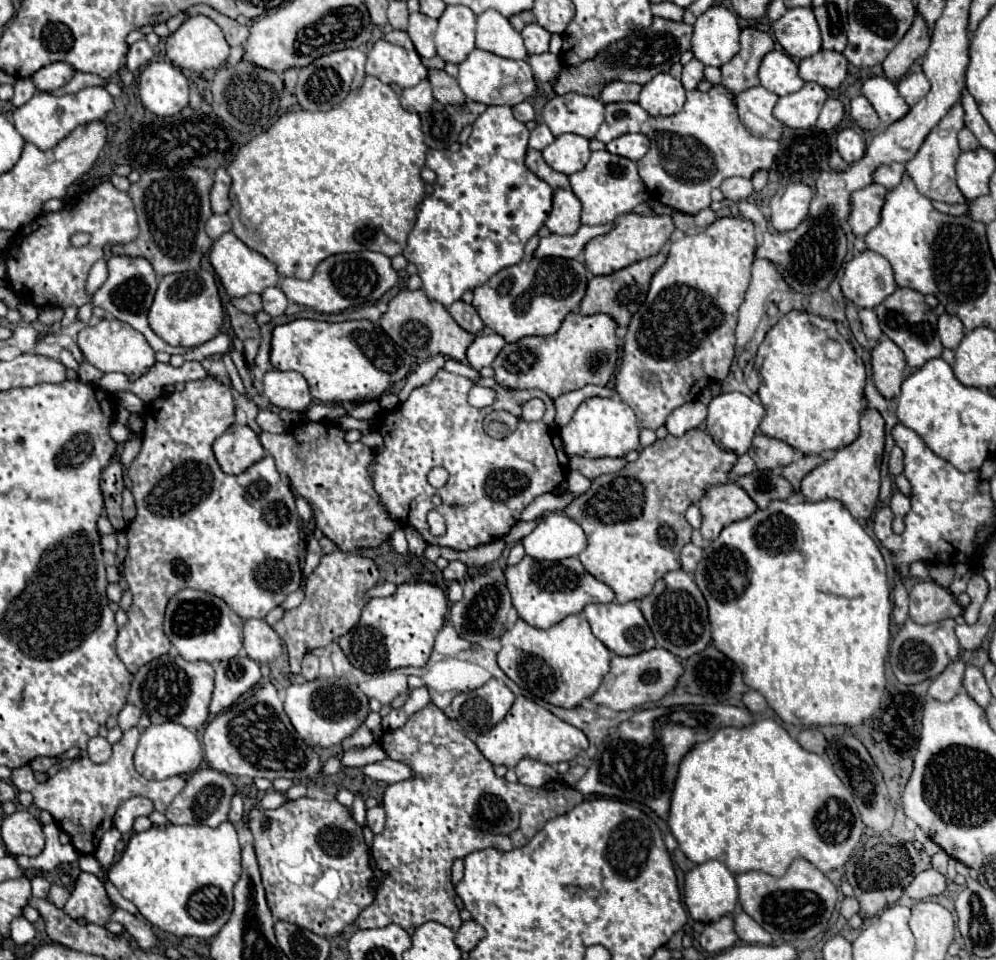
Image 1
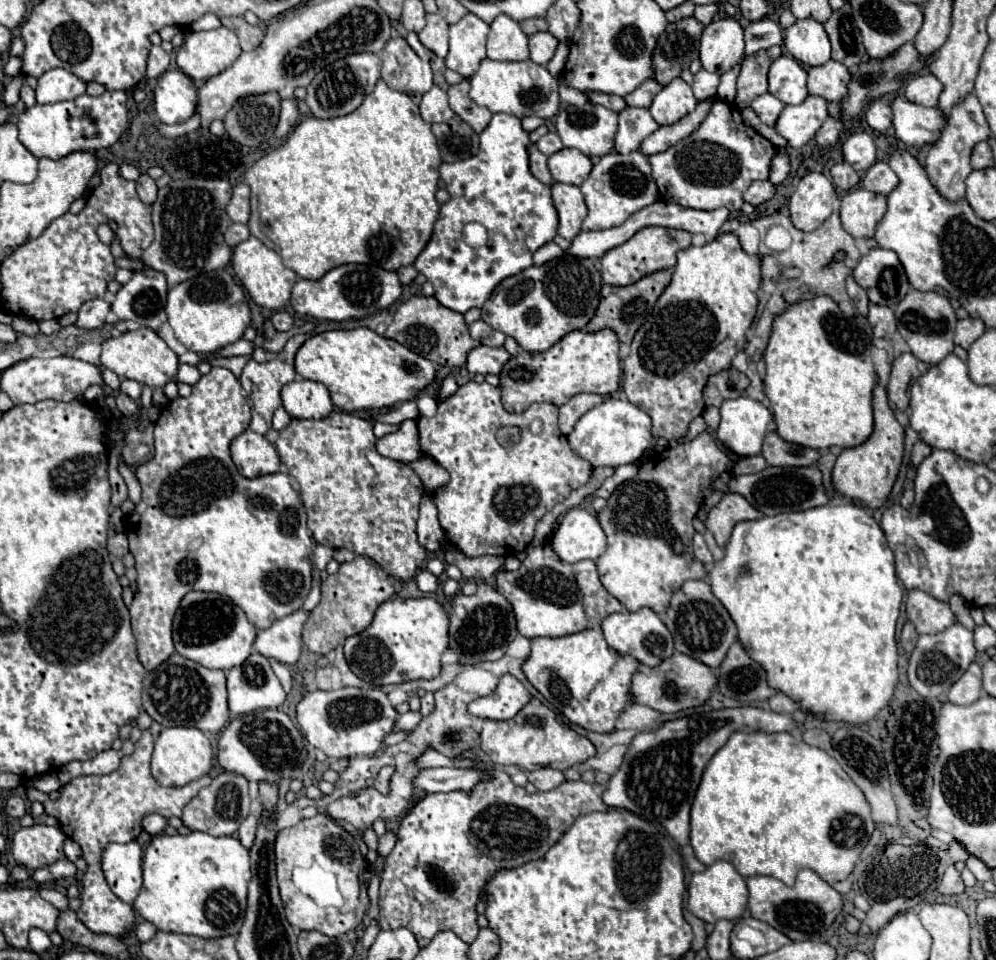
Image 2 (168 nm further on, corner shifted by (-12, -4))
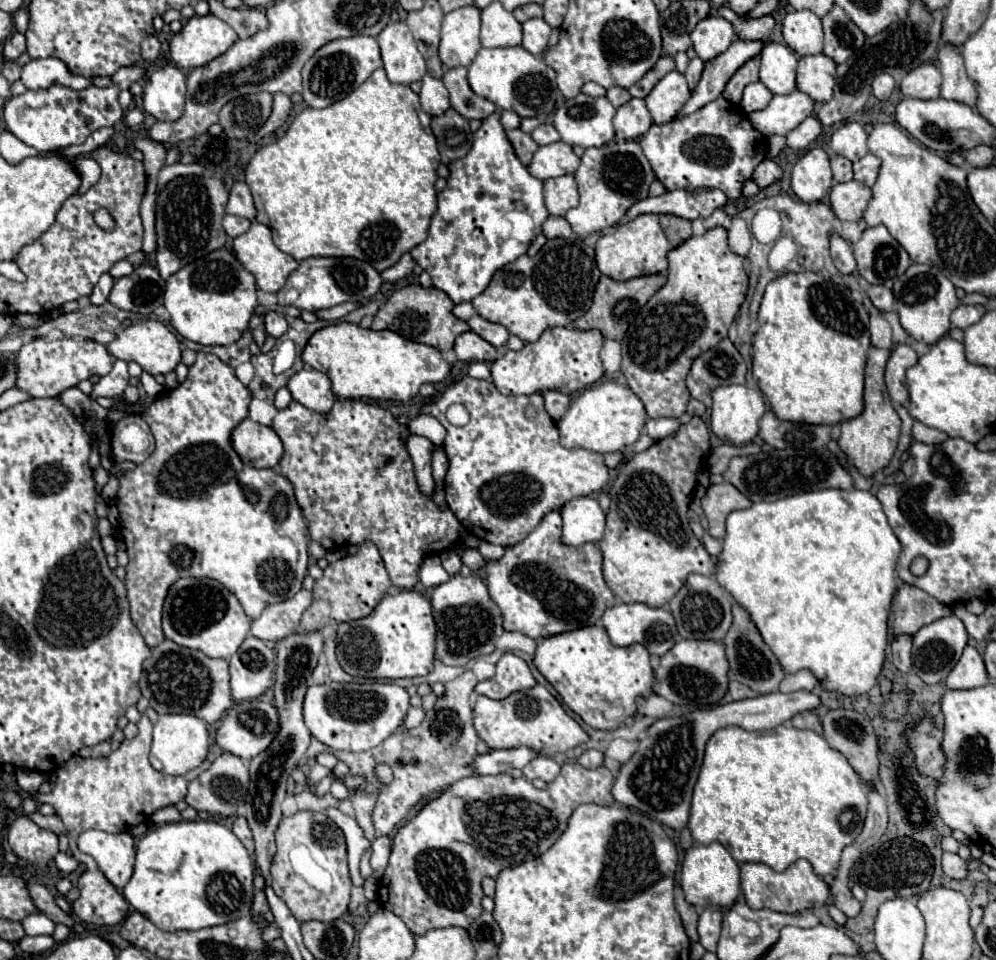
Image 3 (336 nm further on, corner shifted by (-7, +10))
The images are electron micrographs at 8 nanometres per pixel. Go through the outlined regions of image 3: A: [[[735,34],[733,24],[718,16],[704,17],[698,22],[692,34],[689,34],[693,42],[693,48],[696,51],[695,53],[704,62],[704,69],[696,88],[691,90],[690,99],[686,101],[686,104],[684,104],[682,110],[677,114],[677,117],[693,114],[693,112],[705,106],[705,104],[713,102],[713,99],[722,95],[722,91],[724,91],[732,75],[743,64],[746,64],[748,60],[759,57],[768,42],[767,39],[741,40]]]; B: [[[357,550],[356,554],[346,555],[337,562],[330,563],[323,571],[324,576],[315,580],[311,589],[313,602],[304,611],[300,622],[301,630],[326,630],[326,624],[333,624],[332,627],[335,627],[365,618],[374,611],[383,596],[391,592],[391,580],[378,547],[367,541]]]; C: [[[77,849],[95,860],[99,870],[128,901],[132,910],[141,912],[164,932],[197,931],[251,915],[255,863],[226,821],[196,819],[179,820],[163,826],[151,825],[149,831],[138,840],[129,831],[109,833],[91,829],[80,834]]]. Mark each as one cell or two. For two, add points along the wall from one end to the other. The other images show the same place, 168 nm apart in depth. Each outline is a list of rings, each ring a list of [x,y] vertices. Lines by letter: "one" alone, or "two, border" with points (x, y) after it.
A: two, border (736, 36), (723, 52), (704, 63)
B: one
C: two, border (136, 840), (133, 870), (120, 891)

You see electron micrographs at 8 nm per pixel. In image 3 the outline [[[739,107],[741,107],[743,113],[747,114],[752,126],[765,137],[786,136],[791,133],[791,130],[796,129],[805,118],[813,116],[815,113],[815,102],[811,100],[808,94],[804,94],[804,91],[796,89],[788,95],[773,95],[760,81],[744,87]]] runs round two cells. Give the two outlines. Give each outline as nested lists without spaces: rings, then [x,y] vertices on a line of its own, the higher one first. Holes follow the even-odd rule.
[[[762,82],[750,83],[744,87],[739,107],[741,107],[743,113],[750,115],[752,112],[766,108],[772,97],[772,92]]]
[[[796,89],[788,95],[773,95],[766,108],[752,112],[747,118],[765,137],[786,136],[805,118],[813,116],[814,108],[815,102],[810,96]]]

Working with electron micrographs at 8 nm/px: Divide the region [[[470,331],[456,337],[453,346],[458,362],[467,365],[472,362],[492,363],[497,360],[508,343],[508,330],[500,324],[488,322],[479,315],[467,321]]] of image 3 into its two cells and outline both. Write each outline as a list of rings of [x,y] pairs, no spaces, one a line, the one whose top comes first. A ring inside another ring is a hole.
[[[479,315],[472,316],[472,318],[468,319],[467,323],[471,330],[480,335],[480,338],[491,343],[492,346],[495,346],[500,351],[505,350],[506,343],[508,343],[511,334],[504,326],[488,322],[488,320],[484,320]]]
[[[471,329],[456,337],[453,349],[458,362],[460,364],[465,362],[464,365],[472,362],[487,362],[490,364],[497,360],[501,354],[499,349],[480,338],[480,335]]]

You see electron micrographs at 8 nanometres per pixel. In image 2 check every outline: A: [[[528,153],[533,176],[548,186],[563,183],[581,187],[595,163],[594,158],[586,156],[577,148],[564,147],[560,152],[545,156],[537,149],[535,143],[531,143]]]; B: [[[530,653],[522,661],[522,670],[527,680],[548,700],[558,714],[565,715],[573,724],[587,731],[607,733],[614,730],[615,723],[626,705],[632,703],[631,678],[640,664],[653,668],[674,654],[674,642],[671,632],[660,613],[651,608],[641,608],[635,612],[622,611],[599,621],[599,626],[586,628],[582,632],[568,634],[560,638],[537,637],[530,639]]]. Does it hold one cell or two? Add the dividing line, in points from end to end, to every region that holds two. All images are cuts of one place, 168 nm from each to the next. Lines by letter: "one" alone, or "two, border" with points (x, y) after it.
A: two, border (548, 156), (547, 167), (555, 183)
B: two, border (599, 626), (604, 640), (609, 645), (621, 653), (632, 655), (640, 663)

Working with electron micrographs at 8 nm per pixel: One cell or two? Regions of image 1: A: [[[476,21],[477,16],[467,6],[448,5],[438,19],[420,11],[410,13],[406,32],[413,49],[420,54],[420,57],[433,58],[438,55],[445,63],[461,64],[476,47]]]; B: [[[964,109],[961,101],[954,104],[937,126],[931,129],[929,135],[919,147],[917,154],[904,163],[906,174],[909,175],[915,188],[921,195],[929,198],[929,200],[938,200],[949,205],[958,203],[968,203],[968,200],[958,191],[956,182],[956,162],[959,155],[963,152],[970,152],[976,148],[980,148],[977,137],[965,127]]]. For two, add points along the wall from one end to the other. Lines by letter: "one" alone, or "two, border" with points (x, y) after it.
A: two, border (438, 19), (433, 35), (436, 54)
B: two, border (964, 127), (957, 134), (958, 148), (961, 153)

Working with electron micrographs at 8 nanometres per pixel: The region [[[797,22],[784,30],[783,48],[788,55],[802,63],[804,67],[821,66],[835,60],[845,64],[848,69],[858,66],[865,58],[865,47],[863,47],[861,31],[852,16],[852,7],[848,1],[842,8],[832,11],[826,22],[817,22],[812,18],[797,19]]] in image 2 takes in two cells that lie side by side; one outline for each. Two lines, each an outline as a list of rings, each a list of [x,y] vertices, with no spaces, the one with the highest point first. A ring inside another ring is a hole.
[[[848,1],[842,8],[832,11],[830,18],[823,23],[832,46],[831,59],[845,64],[848,69],[858,66],[865,58],[861,31],[852,16]]]
[[[812,18],[796,21],[784,30],[785,52],[806,68],[829,62],[832,46],[823,23]]]

